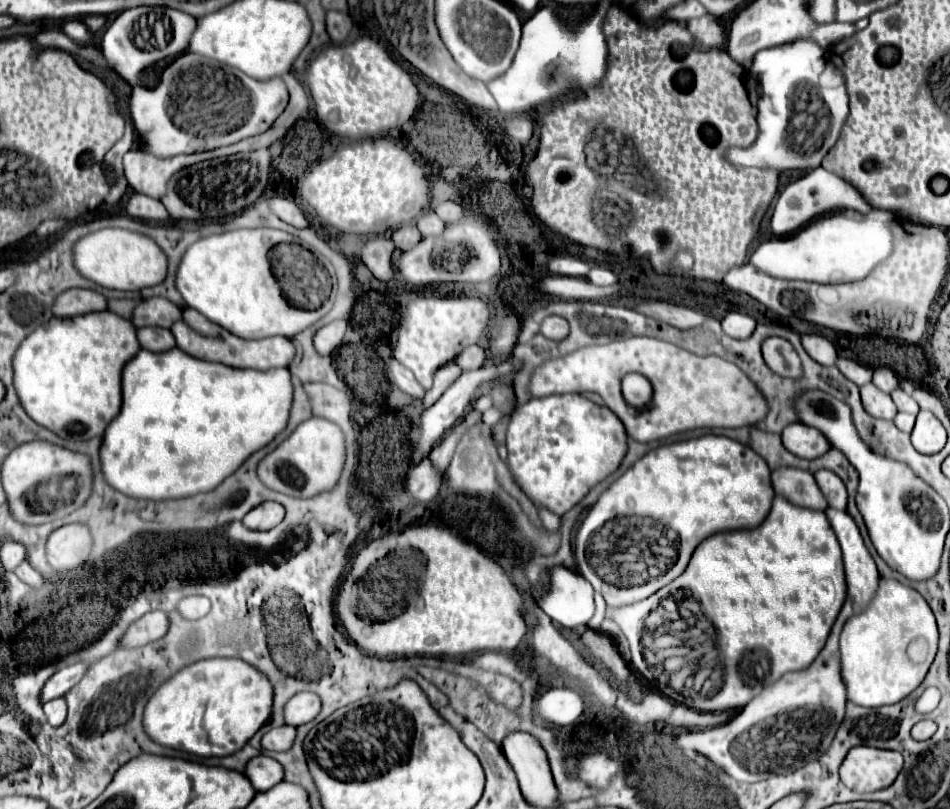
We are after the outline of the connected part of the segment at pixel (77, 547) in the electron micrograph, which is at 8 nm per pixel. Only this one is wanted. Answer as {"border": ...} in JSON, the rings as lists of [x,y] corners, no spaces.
{"border":[[[65,524],[51,532],[47,558],[57,572],[67,572],[85,562],[91,550],[91,534],[83,524]]]}

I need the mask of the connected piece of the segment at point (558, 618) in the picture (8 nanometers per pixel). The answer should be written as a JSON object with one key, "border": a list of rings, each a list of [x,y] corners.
{"border":[[[563,566],[551,568],[549,590],[537,600],[537,604],[551,620],[565,628],[587,624],[595,614],[591,584],[581,574]]]}

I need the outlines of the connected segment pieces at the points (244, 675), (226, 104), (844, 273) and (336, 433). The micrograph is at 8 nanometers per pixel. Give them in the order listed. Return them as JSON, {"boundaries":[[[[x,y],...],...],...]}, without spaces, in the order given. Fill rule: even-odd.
{"boundaries":[[[[209,658],[181,668],[149,698],[143,714],[145,734],[175,750],[197,756],[229,756],[269,720],[271,684],[261,672],[239,658]]],[[[185,52],[165,68],[155,88],[133,88],[129,114],[143,138],[141,148],[155,156],[175,156],[213,150],[257,136],[277,120],[287,100],[289,94],[281,78],[255,80],[217,60]],[[199,94],[205,94],[207,100],[199,100]]],[[[871,210],[861,220],[843,214],[827,214],[809,222],[799,232],[787,238],[773,238],[763,242],[751,256],[751,264],[769,272],[769,276],[785,280],[807,280],[821,284],[855,282],[869,276],[873,268],[885,262],[893,252],[893,212]]],[[[311,416],[301,422],[287,440],[283,440],[273,452],[269,452],[257,466],[259,480],[281,494],[295,498],[311,498],[319,492],[333,488],[341,476],[341,468],[345,462],[345,440],[341,428],[337,424]]]]}

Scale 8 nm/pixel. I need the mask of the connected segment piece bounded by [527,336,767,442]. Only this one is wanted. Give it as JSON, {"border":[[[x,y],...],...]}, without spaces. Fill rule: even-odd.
{"border":[[[627,336],[545,360],[535,368],[527,388],[533,398],[565,392],[597,392],[605,406],[623,422],[627,436],[637,442],[655,442],[695,428],[753,426],[767,412],[765,398],[735,364],[719,356],[695,356],[671,342],[649,336]],[[627,372],[639,372],[649,378],[653,398],[647,406],[633,408],[625,402],[621,394],[621,378]]]}

